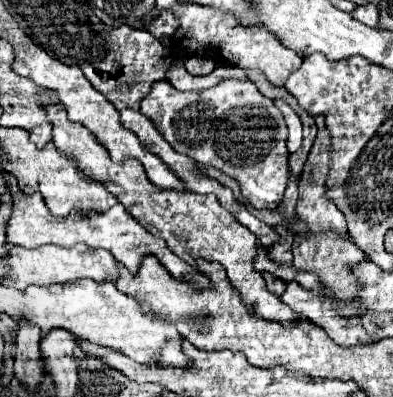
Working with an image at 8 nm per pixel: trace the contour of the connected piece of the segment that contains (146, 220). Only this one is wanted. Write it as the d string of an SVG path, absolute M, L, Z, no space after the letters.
M45 102L41 106L47 110L57 150L63 156L73 156L83 176L89 176L89 180L101 180L101 184L105 184L105 188L109 188L109 192L117 196L117 200L135 220L141 220L141 224L145 224L145 228L149 228L153 236L159 236L167 242L173 254L177 254L189 266L195 266L197 258L219 262L225 268L229 282L241 292L241 298L249 308L255 310L257 316L265 320L275 320L279 324L297 322L295 314L281 302L281 298L273 296L267 290L263 276L253 270L253 256L257 254L257 236L253 236L243 224L239 224L225 208L221 208L219 200L213 194L161 192L161 188L153 188L137 160L125 160L125 164L113 162L105 146L95 140L95 136L81 124L71 122L59 102Z

